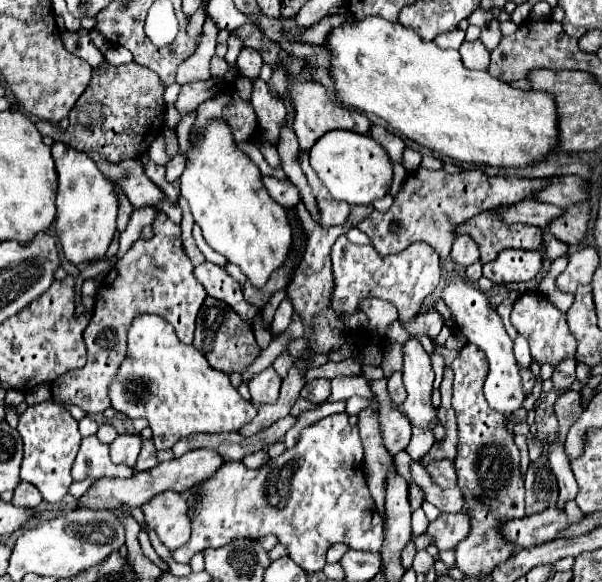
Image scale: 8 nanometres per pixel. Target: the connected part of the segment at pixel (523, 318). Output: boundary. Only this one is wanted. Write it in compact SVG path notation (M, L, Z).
M537 291L525 293L515 301L513 313L511 313L511 323L529 341L531 357L535 361L539 361L541 365L543 363L559 365L563 361L563 357L575 357L575 337L571 335L571 331L567 327L565 315L553 303L549 303L547 297L539 295Z

